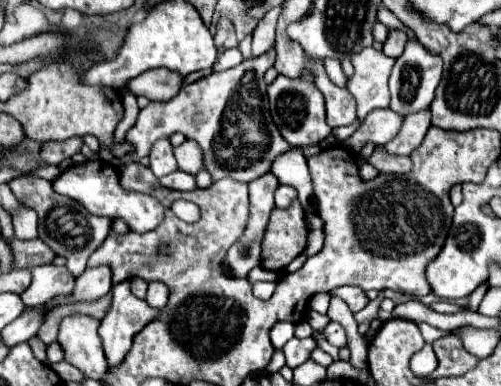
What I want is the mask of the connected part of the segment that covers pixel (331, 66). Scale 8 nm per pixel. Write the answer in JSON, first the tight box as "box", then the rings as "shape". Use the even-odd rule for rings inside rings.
{"box":[323,60,349,88],"shape":[[[325,60],[325,62],[323,62],[323,66],[325,66],[327,76],[329,76],[337,86],[347,88],[349,78],[343,74],[343,70],[341,70],[341,64],[339,64],[339,62],[335,62],[335,60]]]}

